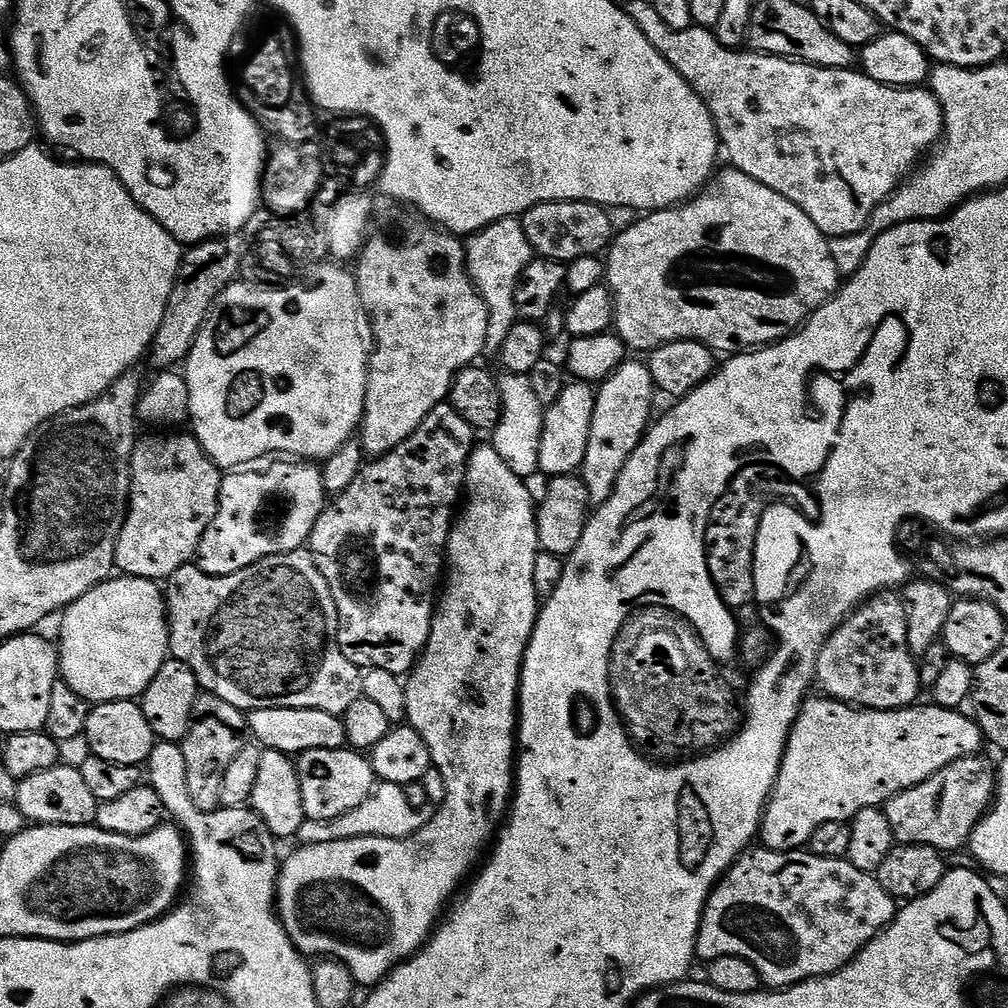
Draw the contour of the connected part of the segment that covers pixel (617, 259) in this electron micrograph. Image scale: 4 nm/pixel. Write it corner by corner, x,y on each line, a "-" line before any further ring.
731,166
725,168
724,173
721,171
713,175
712,179
704,185
703,192
693,196
691,200
674,208
664,208
661,212
649,212
640,218
637,224
630,225
621,236
619,233
613,239
606,256
606,284
612,289
615,335
619,336
629,349
637,348
638,351
648,354
662,344
673,344
676,340
696,340
716,354
721,354
720,352
736,354
741,350
755,350
769,344
776,344
779,340
793,335
812,313
836,295
842,277
838,266
834,266
834,258
830,258
829,237
820,232
818,226
810,222
807,214
798,206
794,206
794,202
770,190
770,186
762,186
762,182
754,182
754,178
742,174
736,168

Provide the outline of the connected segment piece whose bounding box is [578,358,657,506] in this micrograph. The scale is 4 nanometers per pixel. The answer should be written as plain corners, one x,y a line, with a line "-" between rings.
625,359
618,370
596,388
594,418
590,418
590,442
586,442
586,458
578,473
588,491
589,505
602,505
612,497
626,462
630,462
630,454
638,450
653,423
652,392
657,391
657,386
647,363
640,360

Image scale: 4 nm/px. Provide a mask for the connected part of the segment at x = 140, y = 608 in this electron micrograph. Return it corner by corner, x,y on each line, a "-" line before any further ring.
123,574
104,580
94,586
94,590
78,598
78,602
65,608
62,619
58,639
59,675
68,683
70,690
88,701
89,705
143,697
150,682
154,682
154,674
158,674
165,660
169,659
168,606
165,593
155,580

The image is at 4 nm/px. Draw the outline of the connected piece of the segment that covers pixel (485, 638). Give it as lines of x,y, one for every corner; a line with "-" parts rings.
484,442
481,448
479,445
472,449
472,456
468,459
468,469
464,475
464,492
466,495
462,500
462,511
453,523
452,532
448,536
446,583
443,585
442,595
434,609
430,638
404,684
407,723
414,730
418,730
418,734
422,734
426,746
430,746
433,765
441,771
442,778
445,779
445,800
435,809
436,813
433,816
431,814
427,817
427,823
412,836
401,840
372,836
352,837
349,840
322,842
318,845
305,844
297,847
297,852
285,864
283,861
279,865
276,877
276,911
280,917
280,925
286,930
292,945
305,958
327,958
344,964
356,979
357,985
360,986
379,984
402,961
409,960
415,952
420,951
428,943
434,929
445,915
446,905
461,891
462,885
469,879
470,873
481,863
490,841
497,835
501,825
505,823
514,795
514,773
518,759
520,667
524,665
524,655
528,649
538,615
538,597
534,588
534,562
537,553
541,551
536,529
537,505
532,503
530,490
526,490
523,479
518,474
514,474
514,470
510,470
510,466
506,466
506,462
502,462
498,450
488,442

